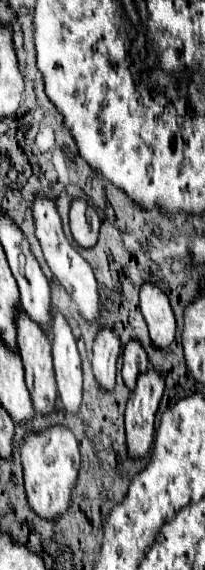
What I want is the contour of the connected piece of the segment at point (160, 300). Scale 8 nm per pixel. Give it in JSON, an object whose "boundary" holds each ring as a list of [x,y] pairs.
{"boundary":[[[145,283],[141,287],[139,295],[141,295],[139,307],[149,325],[149,335],[153,339],[153,343],[163,351],[171,349],[171,345],[175,343],[177,323],[175,323],[175,315],[171,311],[167,295],[163,295],[159,291],[159,287],[155,287],[151,283]]]}

